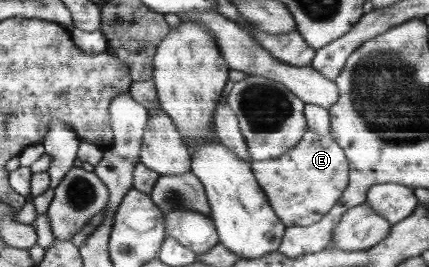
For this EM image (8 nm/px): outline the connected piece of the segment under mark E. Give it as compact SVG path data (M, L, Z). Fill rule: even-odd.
M306 104L307 133L294 150L268 161L251 161L258 184L267 193L280 222L288 227L315 225L339 202L350 181L350 163L330 136L330 116L324 107Z

